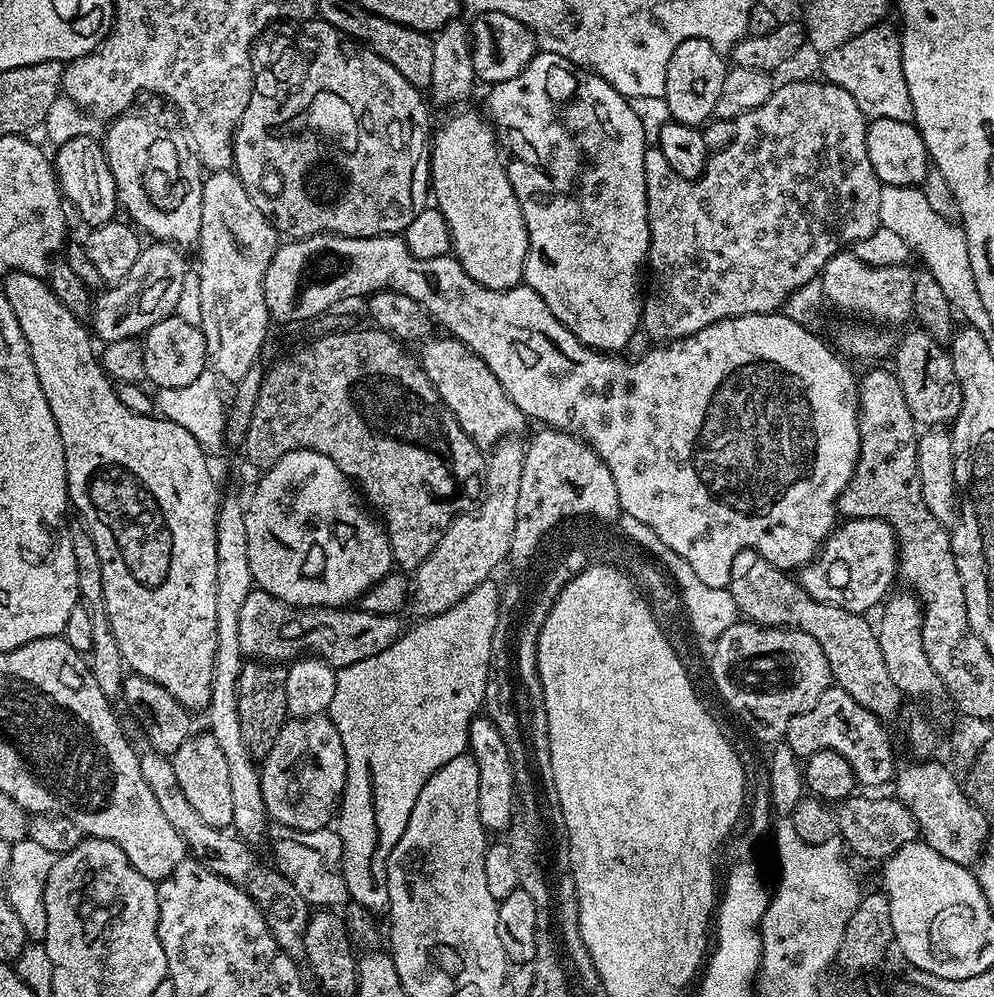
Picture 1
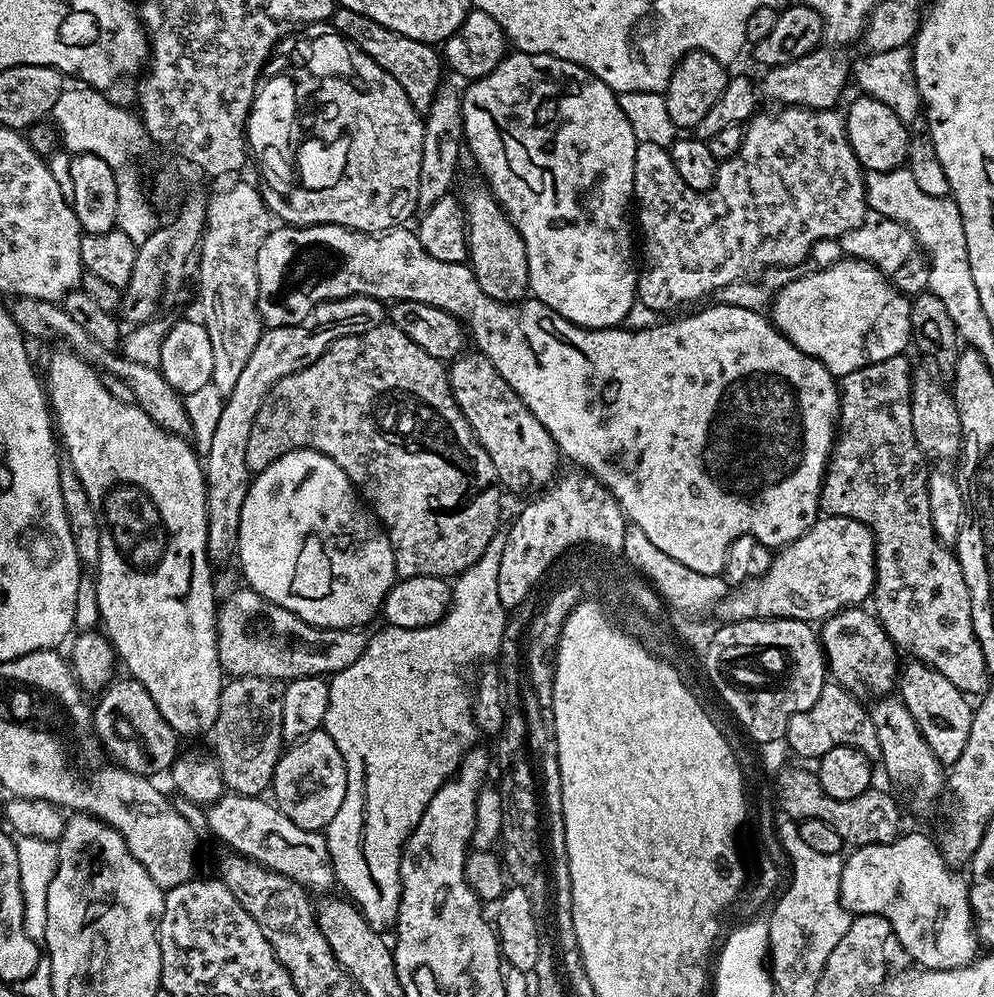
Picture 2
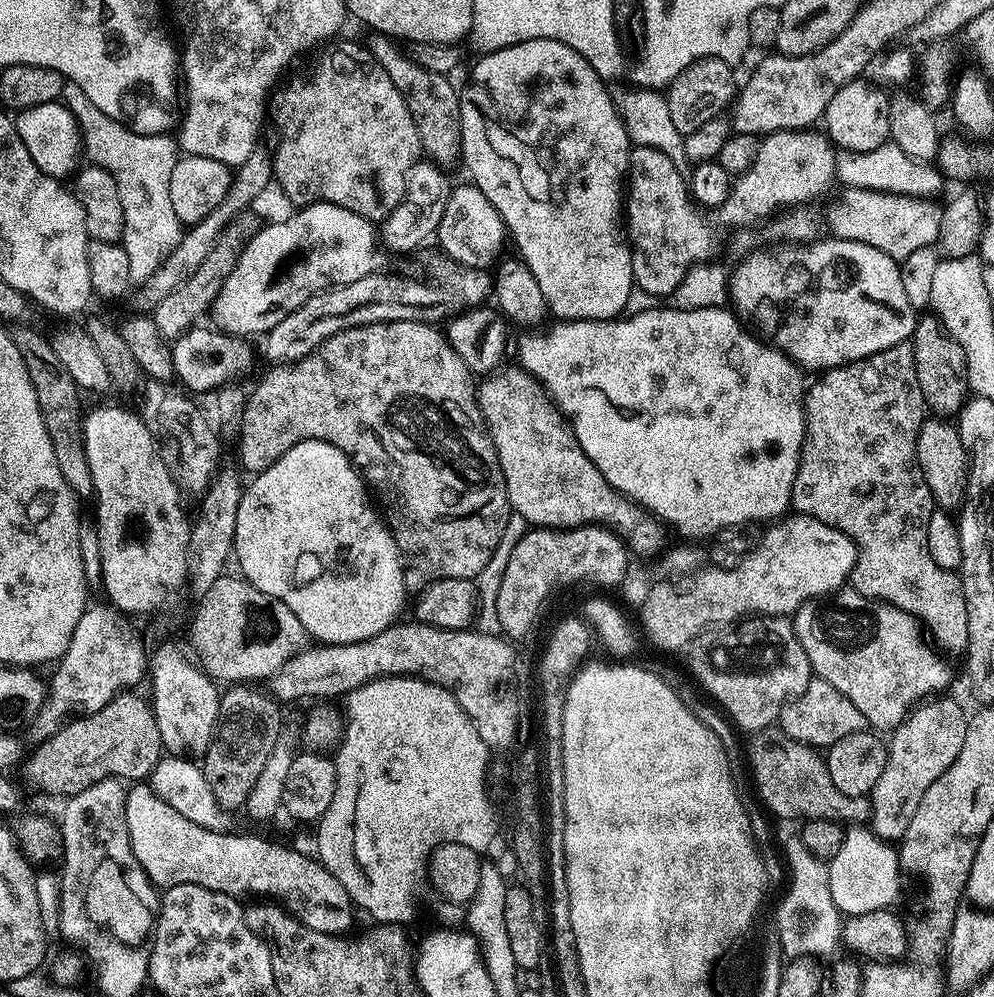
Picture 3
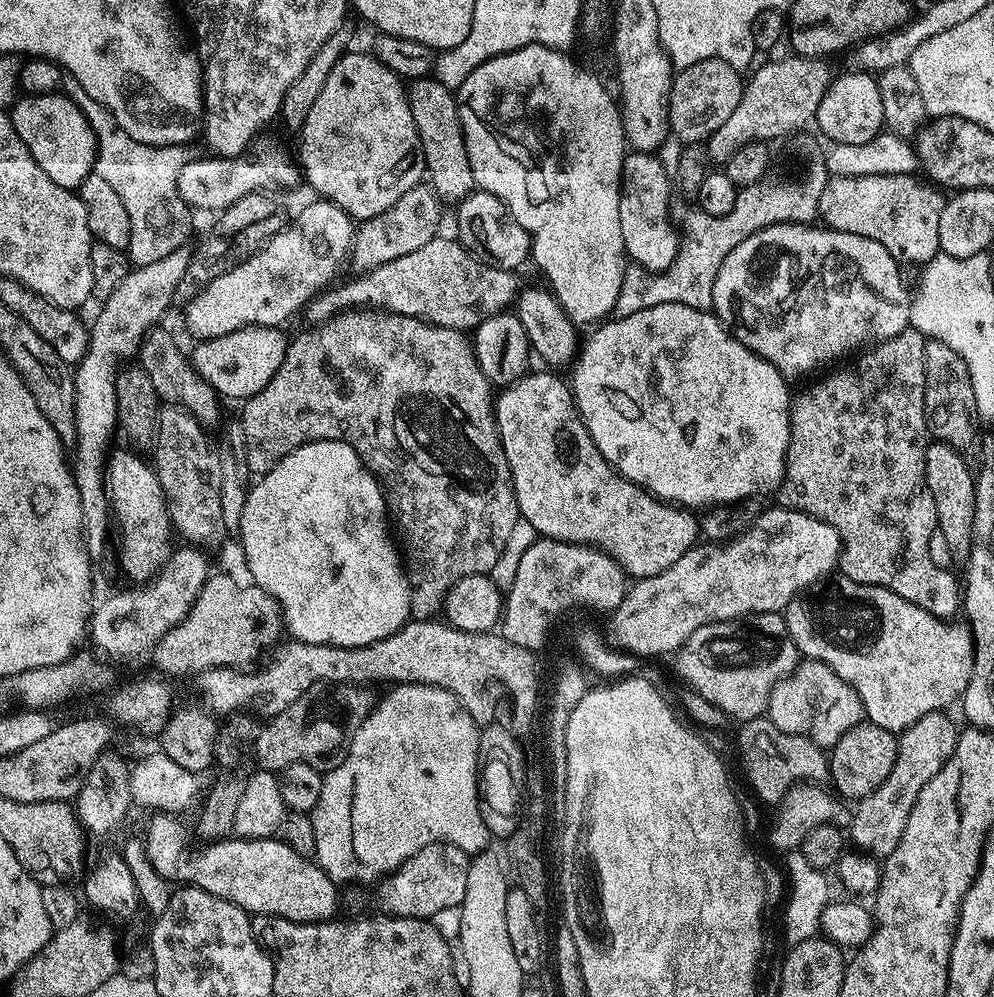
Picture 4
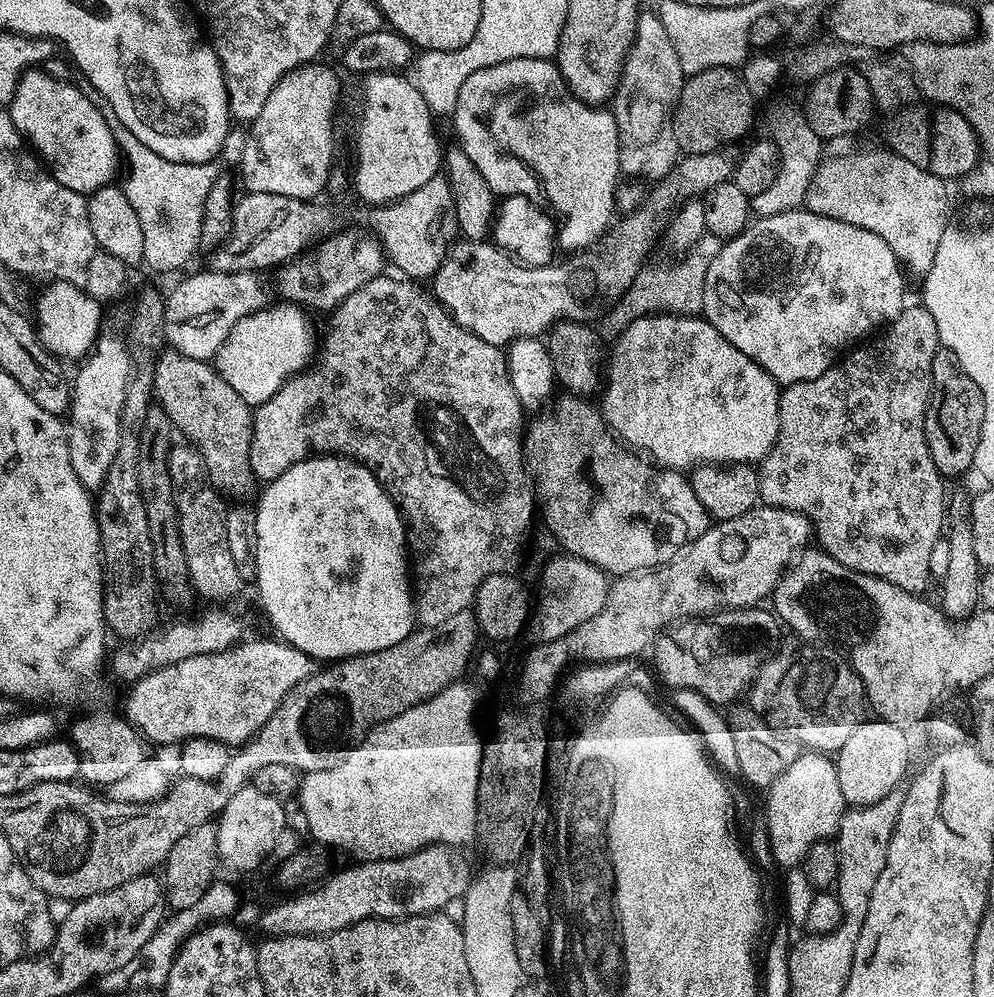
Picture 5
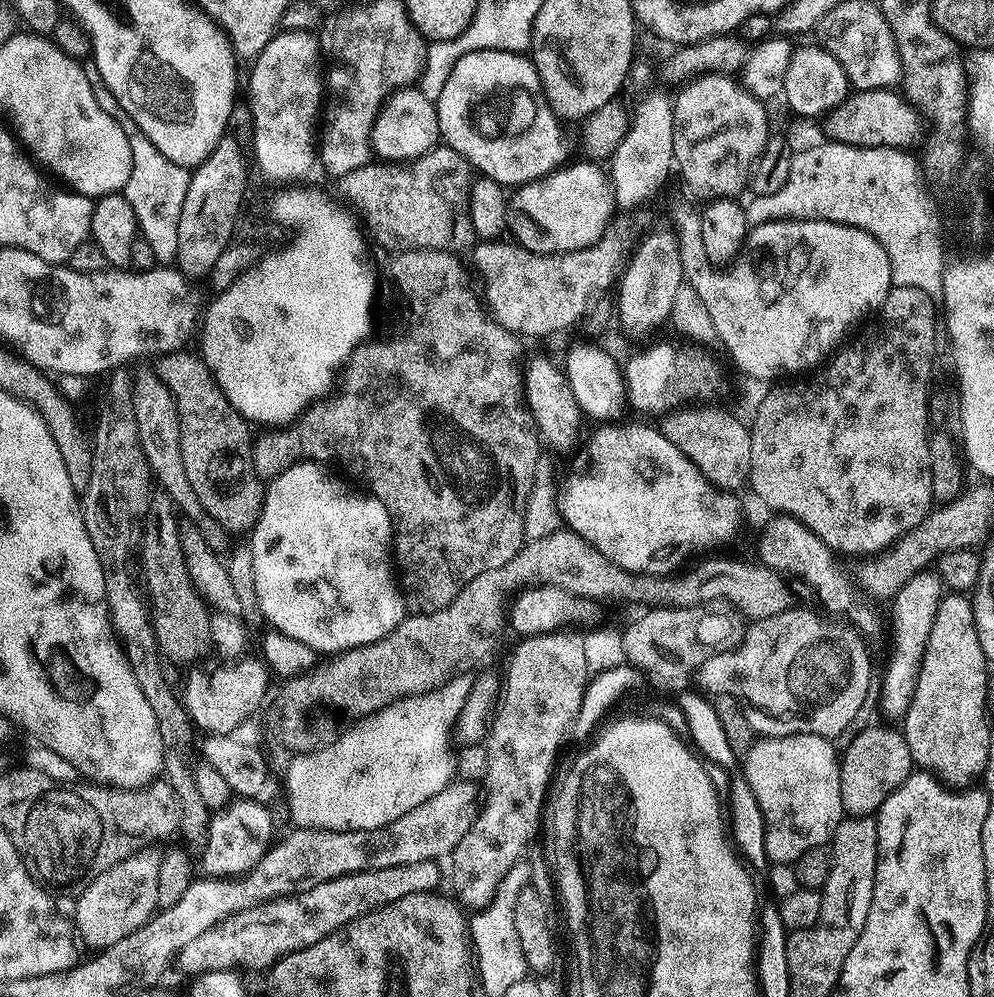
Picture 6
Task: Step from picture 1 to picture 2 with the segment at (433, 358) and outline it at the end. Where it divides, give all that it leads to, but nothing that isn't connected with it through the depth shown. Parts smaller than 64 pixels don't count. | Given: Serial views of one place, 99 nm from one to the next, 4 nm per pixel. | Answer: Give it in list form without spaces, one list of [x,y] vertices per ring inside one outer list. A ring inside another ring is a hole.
[[[461,354],[451,361],[448,368],[448,381],[454,398],[468,420],[472,433],[490,454],[494,462],[497,481],[512,492],[528,492],[531,488],[543,490],[557,479],[556,467],[562,463],[560,448],[550,438],[546,426],[530,414],[528,407],[514,394],[514,390],[494,370],[494,366],[479,354]]]

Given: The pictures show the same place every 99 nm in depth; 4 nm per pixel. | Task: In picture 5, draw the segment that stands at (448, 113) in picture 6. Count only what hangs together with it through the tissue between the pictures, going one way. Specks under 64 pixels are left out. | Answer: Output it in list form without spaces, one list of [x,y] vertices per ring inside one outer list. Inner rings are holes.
[[[514,58],[513,60],[498,62],[492,66],[486,66],[470,74],[458,90],[456,108],[450,114],[450,120],[456,127],[456,136],[460,139],[457,140],[459,147],[464,149],[464,153],[468,155],[470,162],[474,162],[474,166],[478,166],[478,174],[482,174],[482,178],[486,178],[486,182],[491,186],[493,193],[527,196],[529,200],[543,202],[557,217],[559,217],[558,215],[565,216],[564,225],[561,223],[558,228],[558,244],[561,249],[569,248],[572,254],[591,249],[600,237],[608,231],[614,220],[612,212],[614,213],[616,208],[616,186],[622,176],[620,159],[618,158],[618,126],[607,107],[590,105],[575,96],[568,88],[568,83],[562,78],[560,68],[551,59]]]

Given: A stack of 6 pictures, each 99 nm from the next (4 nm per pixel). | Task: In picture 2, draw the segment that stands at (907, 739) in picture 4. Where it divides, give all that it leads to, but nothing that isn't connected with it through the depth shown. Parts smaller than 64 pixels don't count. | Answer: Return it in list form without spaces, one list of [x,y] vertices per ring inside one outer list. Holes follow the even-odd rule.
[[[905,663],[898,676],[900,701],[904,703],[906,710],[910,710],[922,738],[926,740],[926,746],[934,750],[941,764],[951,766],[962,754],[962,750],[966,750],[966,742],[970,738],[973,705],[968,705],[969,697],[960,692],[958,686],[950,682],[950,678],[942,678],[942,674],[938,674],[938,670],[928,664],[911,663]]]

